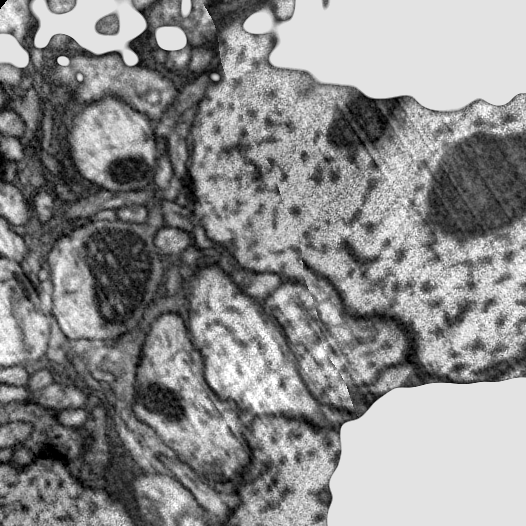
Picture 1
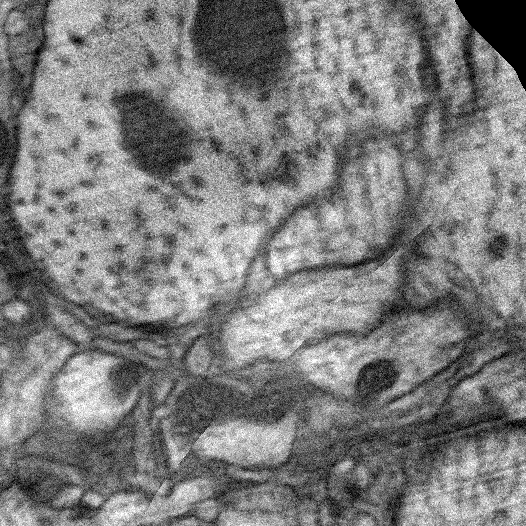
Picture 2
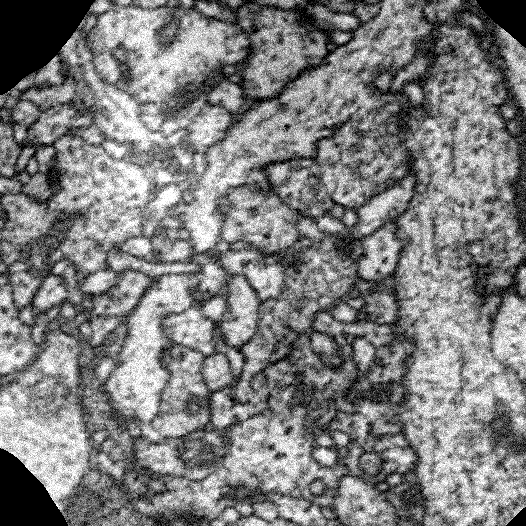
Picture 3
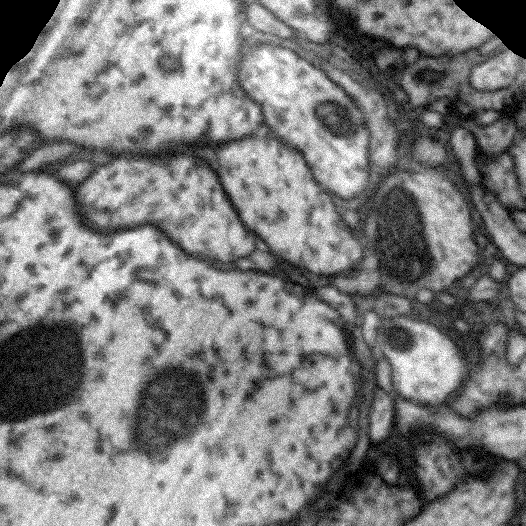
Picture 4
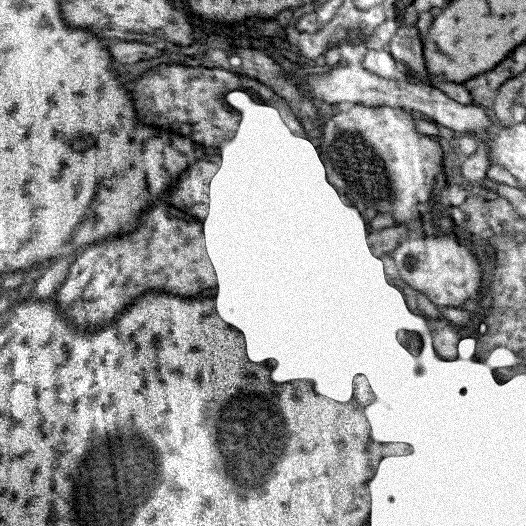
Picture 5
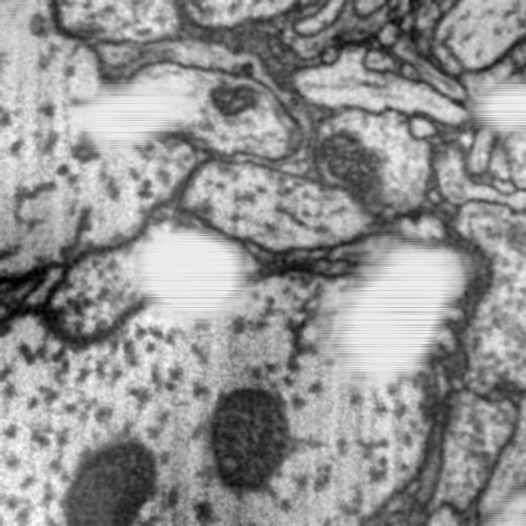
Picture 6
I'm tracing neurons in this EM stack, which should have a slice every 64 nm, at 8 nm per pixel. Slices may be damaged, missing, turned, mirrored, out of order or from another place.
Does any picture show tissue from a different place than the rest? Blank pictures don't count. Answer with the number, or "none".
3

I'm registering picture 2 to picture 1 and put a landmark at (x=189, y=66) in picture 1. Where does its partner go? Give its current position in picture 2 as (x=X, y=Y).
(x=30, y=302)

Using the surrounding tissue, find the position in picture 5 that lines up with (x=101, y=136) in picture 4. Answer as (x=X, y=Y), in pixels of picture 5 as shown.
(x=59, y=233)

